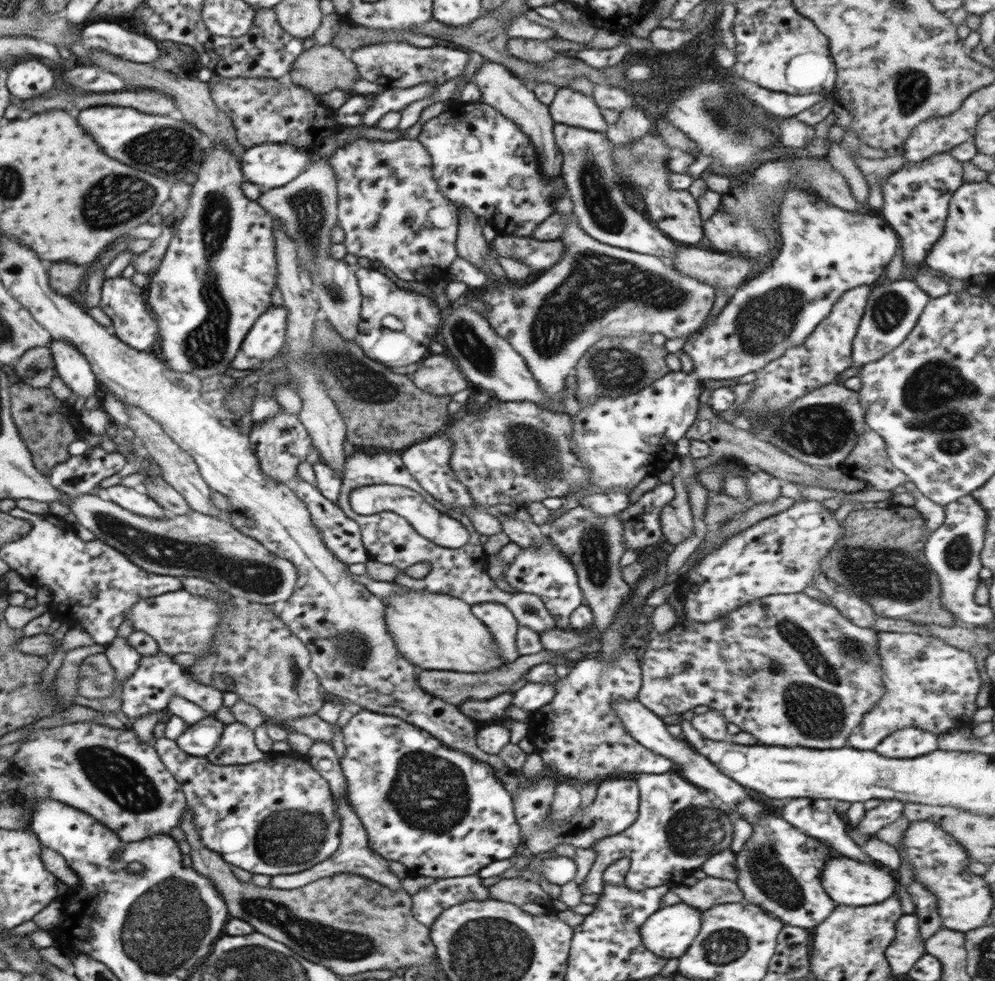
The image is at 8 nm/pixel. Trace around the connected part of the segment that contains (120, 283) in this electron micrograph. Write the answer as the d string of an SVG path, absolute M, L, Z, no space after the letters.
M121 275L106 279L101 288L99 307L111 318L112 331L122 342L142 352L155 352L159 343L158 327L156 319L147 306L146 288L136 287L131 278L124 278Z

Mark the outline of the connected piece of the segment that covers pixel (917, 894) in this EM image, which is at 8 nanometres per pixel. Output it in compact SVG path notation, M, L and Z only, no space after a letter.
M913 881L907 886L915 906L913 912L919 920L919 931L923 942L943 927L941 916L938 912L937 896L920 881Z

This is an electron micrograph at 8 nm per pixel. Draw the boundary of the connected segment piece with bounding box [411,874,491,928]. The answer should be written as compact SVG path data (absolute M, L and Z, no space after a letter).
M478 874L436 879L411 896L413 917L428 928L447 908L468 901L491 898Z

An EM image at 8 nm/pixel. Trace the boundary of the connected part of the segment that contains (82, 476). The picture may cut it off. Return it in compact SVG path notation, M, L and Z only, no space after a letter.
M92 446L83 455L71 456L66 462L57 464L48 474L51 485L67 498L75 498L81 494L89 493L96 485L101 484L105 478L114 477L124 466L126 461L120 453L104 451L102 447Z

